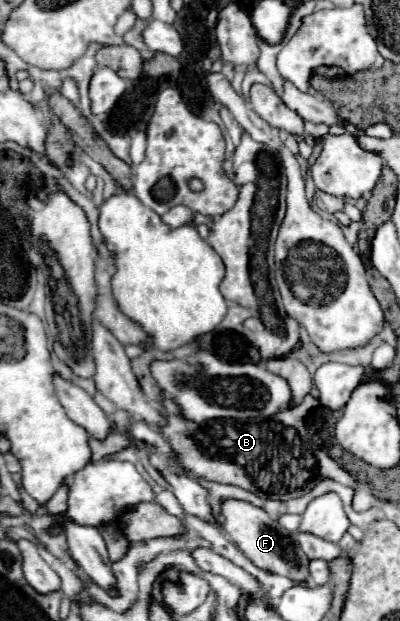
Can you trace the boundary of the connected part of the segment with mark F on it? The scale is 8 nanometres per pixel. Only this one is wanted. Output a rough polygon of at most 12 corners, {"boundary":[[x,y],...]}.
{"boundary":[[224,500],[226,536],[248,560],[310,578],[300,544],[262,508]]}

